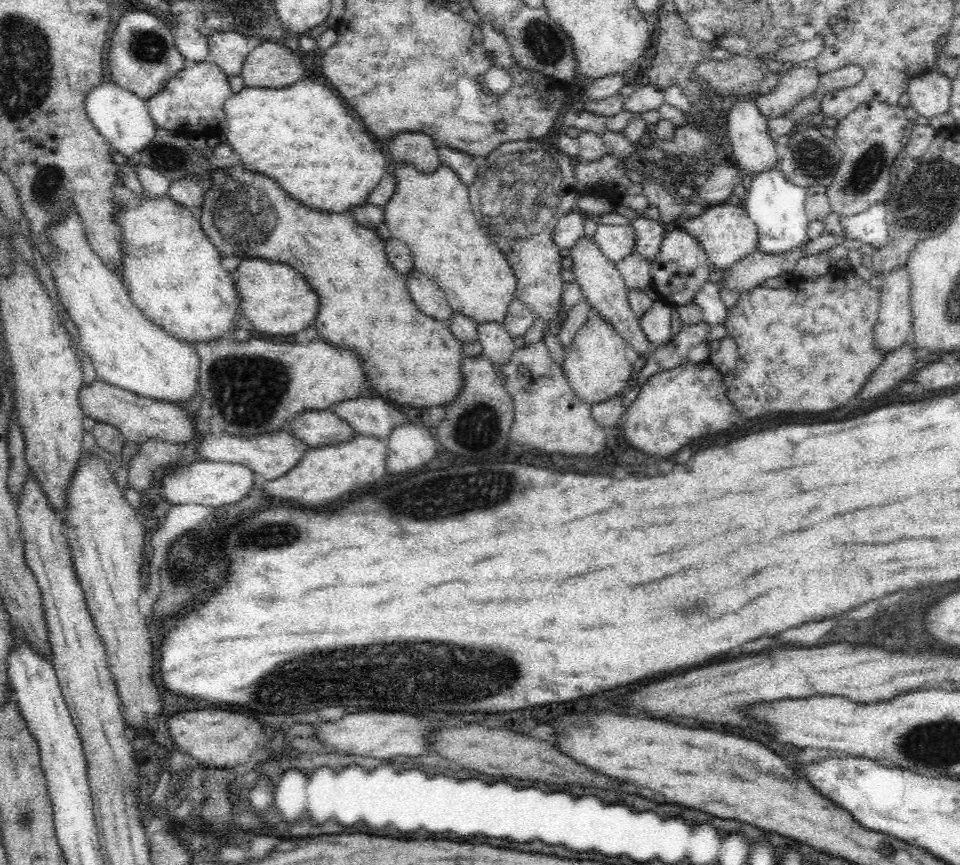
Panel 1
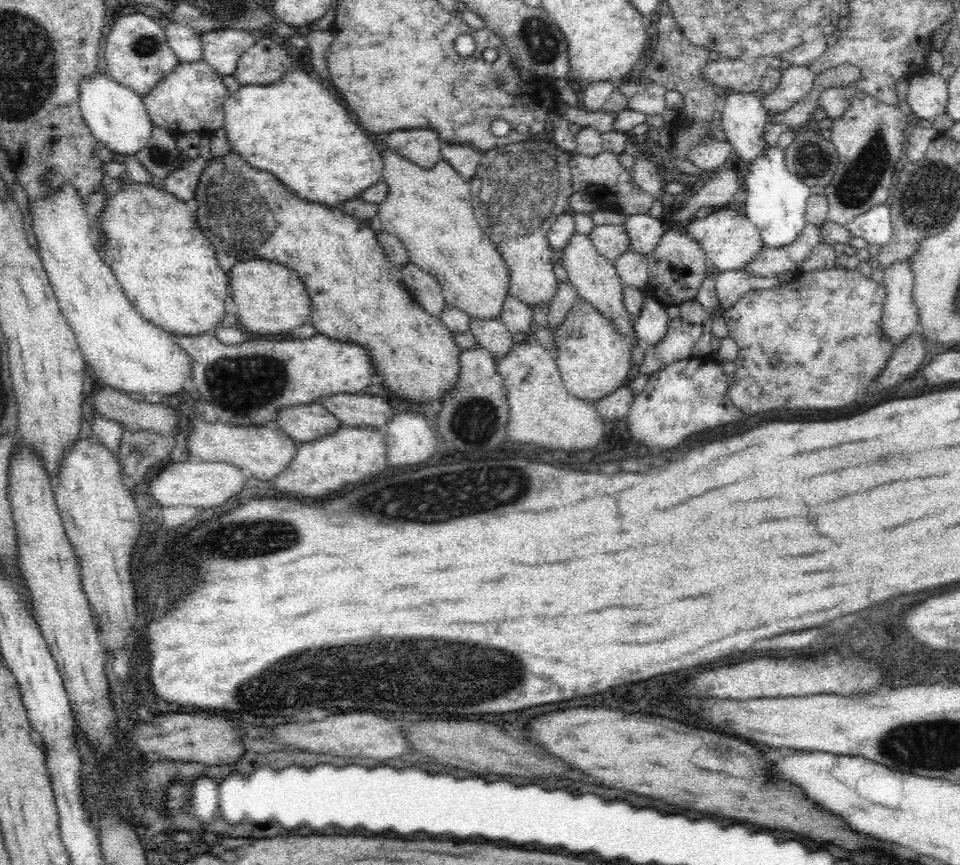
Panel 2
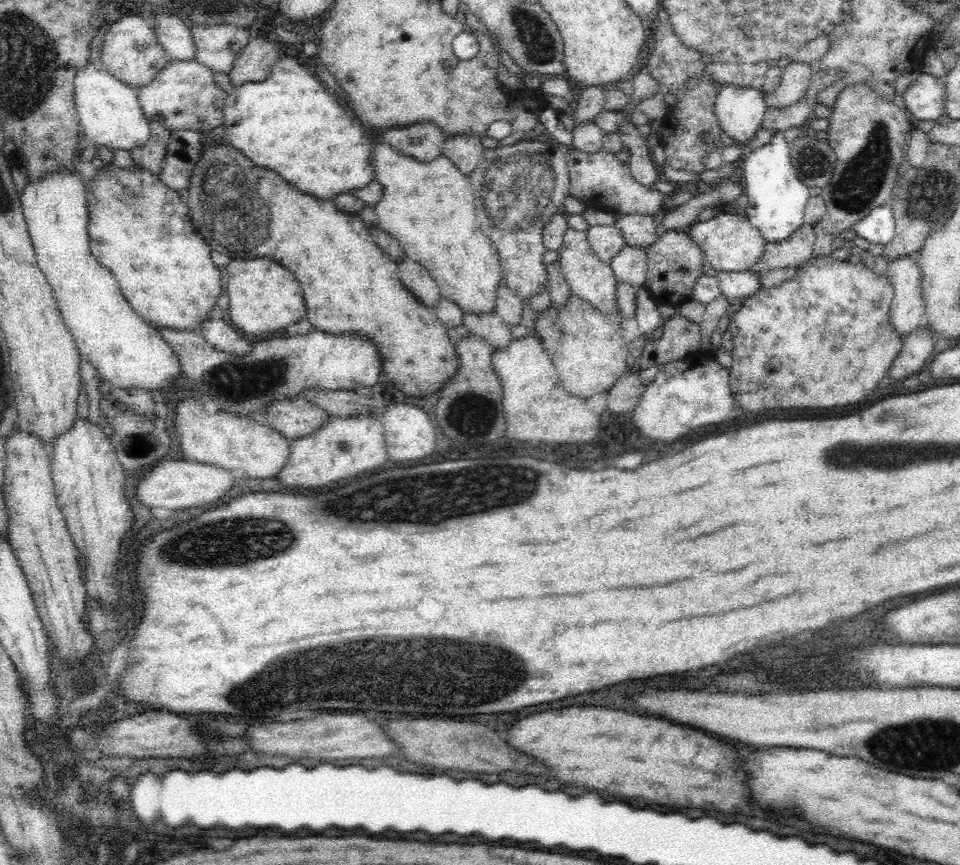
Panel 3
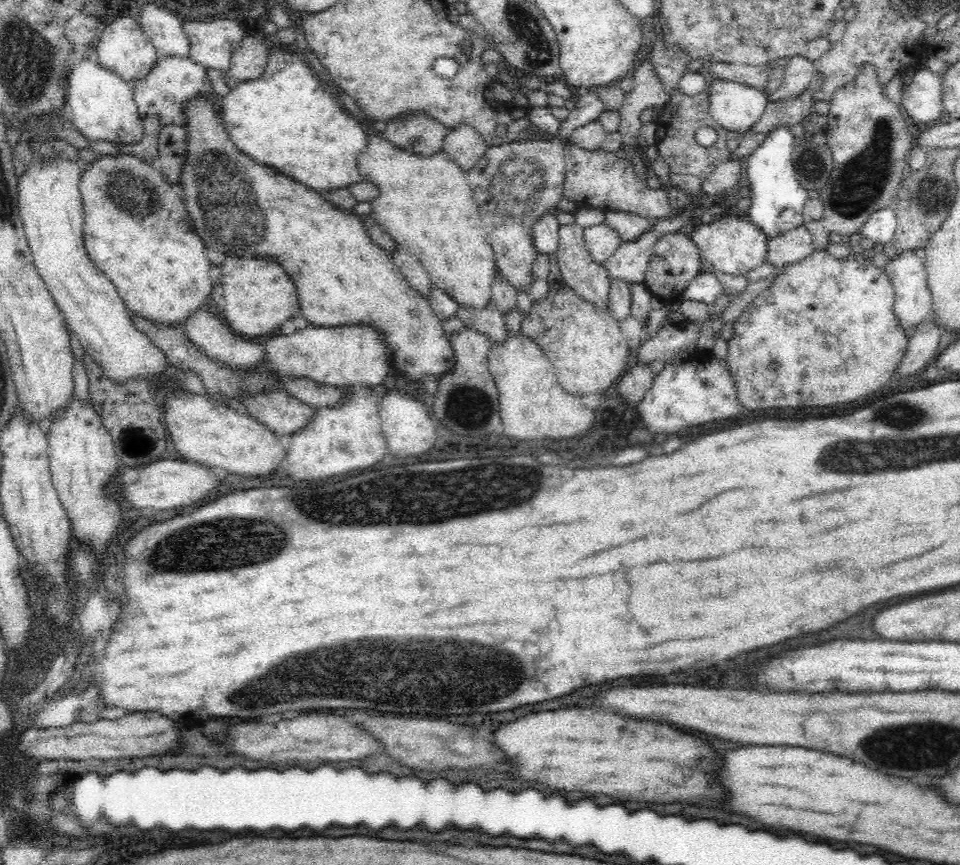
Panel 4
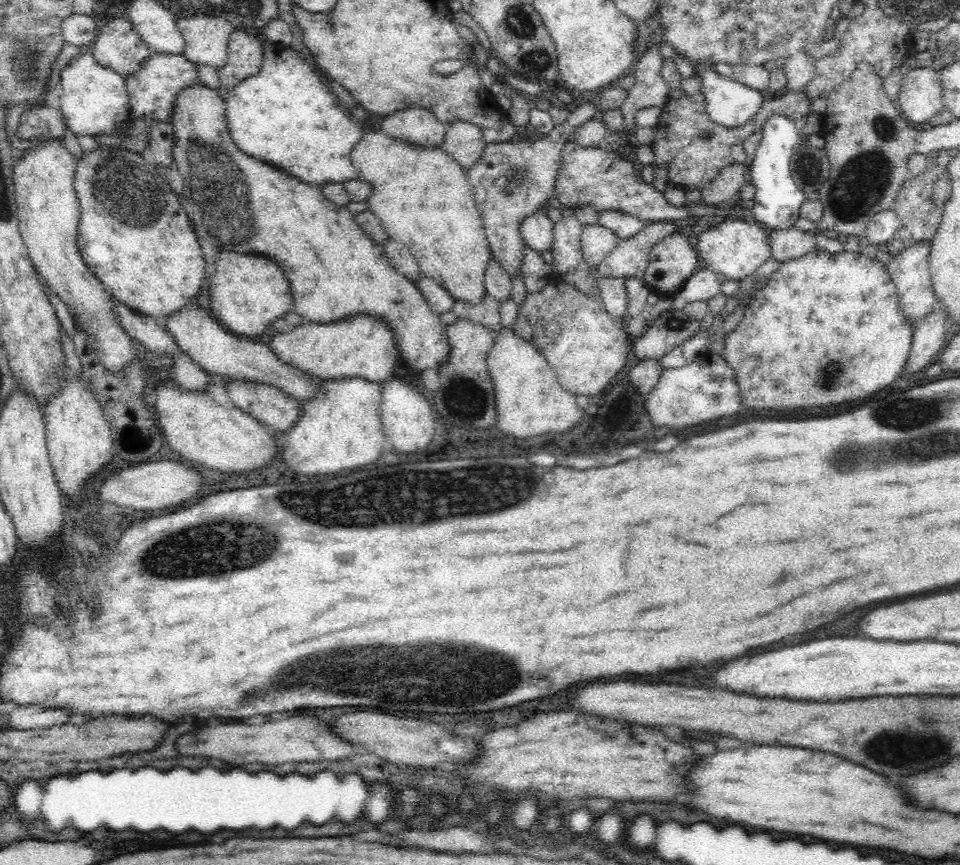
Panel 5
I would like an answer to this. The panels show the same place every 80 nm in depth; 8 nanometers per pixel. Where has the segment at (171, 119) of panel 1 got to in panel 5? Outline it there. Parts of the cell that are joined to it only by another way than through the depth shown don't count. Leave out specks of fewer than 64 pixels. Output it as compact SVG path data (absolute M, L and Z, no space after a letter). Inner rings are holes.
M151 53L132 75L125 78L126 91L128 91L131 110L136 117L152 117L154 120L163 120L170 123L172 114L172 102L176 98L176 92L184 86L190 86L199 82L194 69L194 63L190 62L183 54L158 54Z

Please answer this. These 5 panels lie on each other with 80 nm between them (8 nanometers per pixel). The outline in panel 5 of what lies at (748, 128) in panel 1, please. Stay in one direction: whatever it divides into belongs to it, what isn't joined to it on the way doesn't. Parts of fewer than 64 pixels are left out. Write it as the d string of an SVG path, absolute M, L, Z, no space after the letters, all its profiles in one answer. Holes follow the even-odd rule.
M712 66L698 67L695 75L702 80L698 94L704 95L705 109L712 122L730 129L743 128L760 110L760 91L723 78Z

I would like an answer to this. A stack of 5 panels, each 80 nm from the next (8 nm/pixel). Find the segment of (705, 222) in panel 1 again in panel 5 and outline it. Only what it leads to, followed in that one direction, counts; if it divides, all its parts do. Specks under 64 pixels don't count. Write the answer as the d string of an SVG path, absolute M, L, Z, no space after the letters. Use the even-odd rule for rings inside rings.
M722 218L712 220L711 225L698 236L695 247L699 252L701 265L708 266L715 273L724 274L730 280L742 280L753 275L771 257L768 230L760 223Z

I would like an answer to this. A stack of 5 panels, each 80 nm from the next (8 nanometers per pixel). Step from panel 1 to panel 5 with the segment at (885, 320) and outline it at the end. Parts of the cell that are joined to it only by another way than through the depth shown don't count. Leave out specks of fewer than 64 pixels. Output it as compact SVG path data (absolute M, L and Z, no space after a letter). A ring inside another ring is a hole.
M920 240L912 246L898 251L891 257L888 264L884 264L897 286L900 297L900 312L912 322L926 316L939 304L932 286L933 278L929 267L930 255L930 241Z

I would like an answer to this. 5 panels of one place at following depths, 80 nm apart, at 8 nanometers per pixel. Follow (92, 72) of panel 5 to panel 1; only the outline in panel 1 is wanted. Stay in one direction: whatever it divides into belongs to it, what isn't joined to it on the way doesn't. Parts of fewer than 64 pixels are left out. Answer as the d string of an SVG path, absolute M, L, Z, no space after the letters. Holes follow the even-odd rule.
M112 80L92 86L88 90L84 98L84 109L94 129L108 141L112 150L121 152L124 156L137 157L154 138L157 130L156 123L148 112L146 100L136 96L131 90L114 84Z

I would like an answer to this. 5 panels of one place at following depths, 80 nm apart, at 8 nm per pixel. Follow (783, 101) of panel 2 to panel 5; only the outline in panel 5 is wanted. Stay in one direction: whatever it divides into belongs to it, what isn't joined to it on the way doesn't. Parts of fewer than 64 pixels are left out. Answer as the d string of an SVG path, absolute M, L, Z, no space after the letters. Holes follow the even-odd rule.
M802 50L780 62L781 72L788 78L787 86L790 91L799 92L812 81L816 61L815 58L808 56L805 50Z

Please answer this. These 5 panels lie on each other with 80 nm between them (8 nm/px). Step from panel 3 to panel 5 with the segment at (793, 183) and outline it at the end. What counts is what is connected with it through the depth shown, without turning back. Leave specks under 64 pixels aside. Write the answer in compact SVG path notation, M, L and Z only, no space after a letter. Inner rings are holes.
M770 114L762 126L762 138L754 153L754 161L749 167L749 181L756 187L752 214L756 223L767 230L793 227L799 218L799 209L806 199L805 194L796 187L790 175L792 155L804 141L802 131L796 129L794 120L784 114Z

